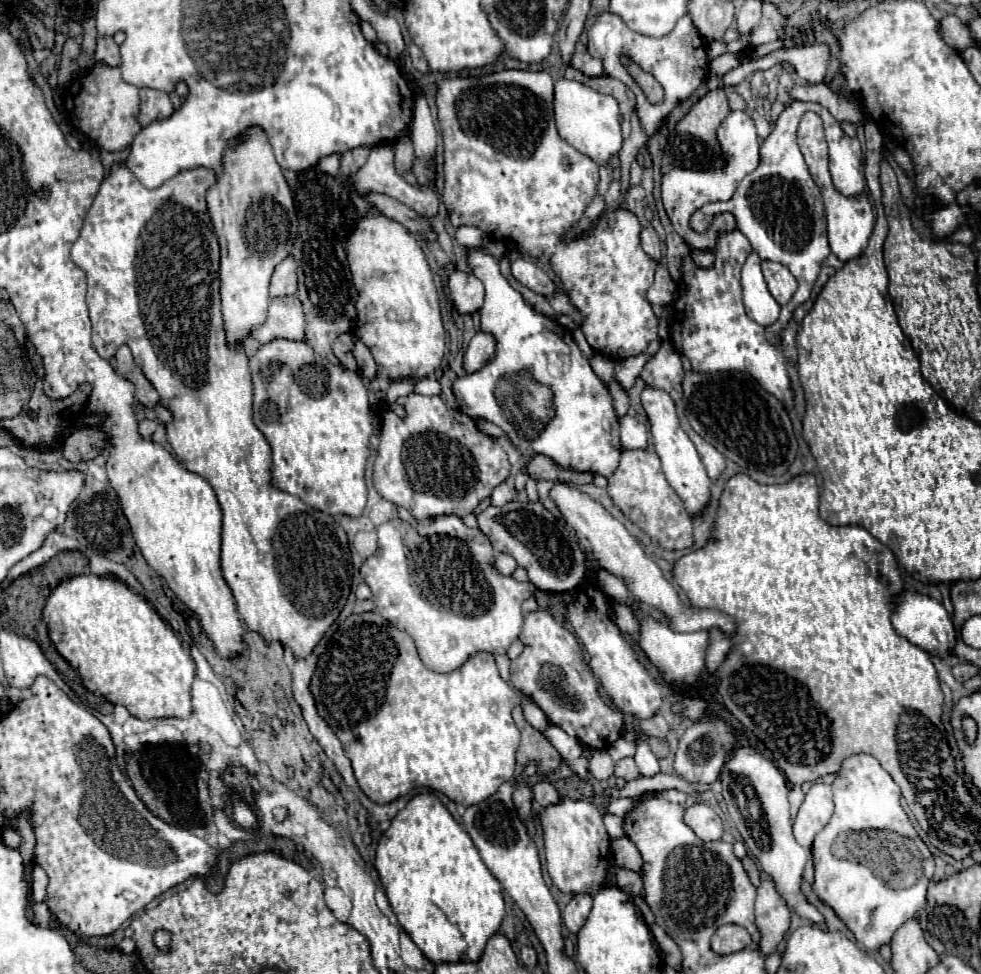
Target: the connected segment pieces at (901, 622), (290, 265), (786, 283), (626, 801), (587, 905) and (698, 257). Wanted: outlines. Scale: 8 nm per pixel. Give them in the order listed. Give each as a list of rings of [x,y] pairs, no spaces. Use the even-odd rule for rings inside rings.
[[[905,592],[901,598],[899,598],[899,604],[893,612],[893,628],[899,636],[907,638],[911,644],[923,648],[925,652],[929,652],[931,656],[939,656],[939,658],[949,658],[953,656],[953,650],[955,648],[955,642],[957,642],[957,634],[955,634],[955,628],[953,628],[953,622],[947,614],[947,610],[941,606],[941,602],[929,598],[929,596],[923,596],[923,594],[913,594],[913,592]]]
[[[287,256],[273,272],[269,294],[271,298],[281,298],[281,296],[293,296],[295,292],[297,292],[295,262],[291,260],[291,256]]]
[[[764,260],[761,264],[762,273],[765,282],[769,286],[769,292],[773,294],[773,298],[783,306],[789,302],[789,298],[795,294],[797,290],[797,280],[793,278],[793,274],[783,266],[783,264]]]
[[[618,798],[609,804],[607,814],[625,816],[631,810],[631,804],[635,804],[635,798]]]
[[[573,896],[563,912],[563,924],[571,934],[577,934],[591,912],[591,896]]]
[[[690,249],[690,255],[693,256],[695,264],[699,264],[699,266],[705,266],[705,268],[707,268],[707,266],[711,266],[715,260],[714,253],[711,251],[701,252],[701,250]]]

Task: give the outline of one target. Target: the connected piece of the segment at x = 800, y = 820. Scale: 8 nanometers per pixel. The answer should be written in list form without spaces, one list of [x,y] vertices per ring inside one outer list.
[[[815,782],[811,786],[811,790],[805,794],[805,802],[801,804],[801,808],[795,816],[795,822],[793,822],[795,840],[803,848],[811,848],[813,838],[829,822],[831,814],[833,814],[831,786]]]

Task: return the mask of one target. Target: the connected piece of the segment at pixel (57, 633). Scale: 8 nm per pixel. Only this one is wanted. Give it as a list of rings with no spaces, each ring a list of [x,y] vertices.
[[[79,574],[63,580],[47,598],[43,620],[57,652],[79,672],[87,690],[103,694],[111,704],[125,706],[129,714],[141,720],[191,716],[191,684],[195,678],[191,654],[183,650],[173,628],[155,612],[155,608],[121,580],[95,574]]]

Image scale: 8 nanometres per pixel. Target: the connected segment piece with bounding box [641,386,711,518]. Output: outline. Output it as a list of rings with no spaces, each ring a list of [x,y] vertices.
[[[649,386],[641,394],[641,402],[643,402],[643,408],[645,408],[649,422],[651,422],[653,446],[655,446],[657,456],[661,458],[665,478],[667,478],[669,486],[677,492],[677,496],[683,500],[689,516],[699,518],[711,500],[711,480],[703,468],[703,462],[699,458],[693,442],[687,438],[687,434],[679,426],[679,418],[675,414],[675,402],[671,400],[671,396],[667,392],[657,390],[657,388],[649,388]]]

